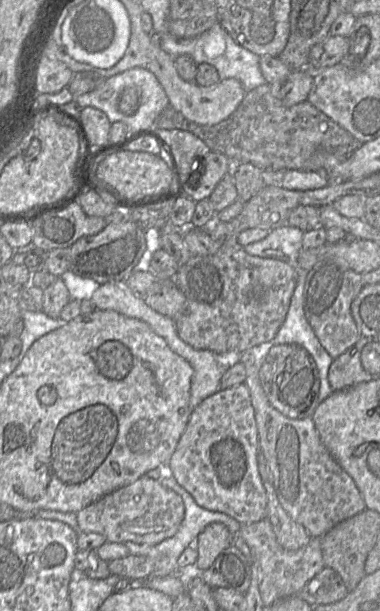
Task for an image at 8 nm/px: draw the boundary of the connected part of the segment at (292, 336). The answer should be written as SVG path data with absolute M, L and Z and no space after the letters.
M298 269L298 278L284 323L272 340L274 345L296 344L305 348L315 361L320 377L319 404L328 398L333 389L328 371L333 358L320 344L304 312L304 287L308 271Z

